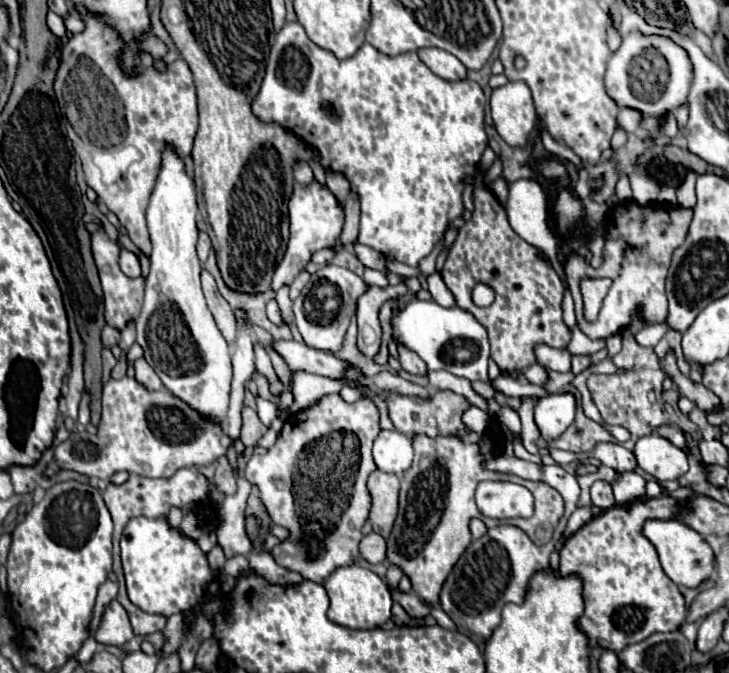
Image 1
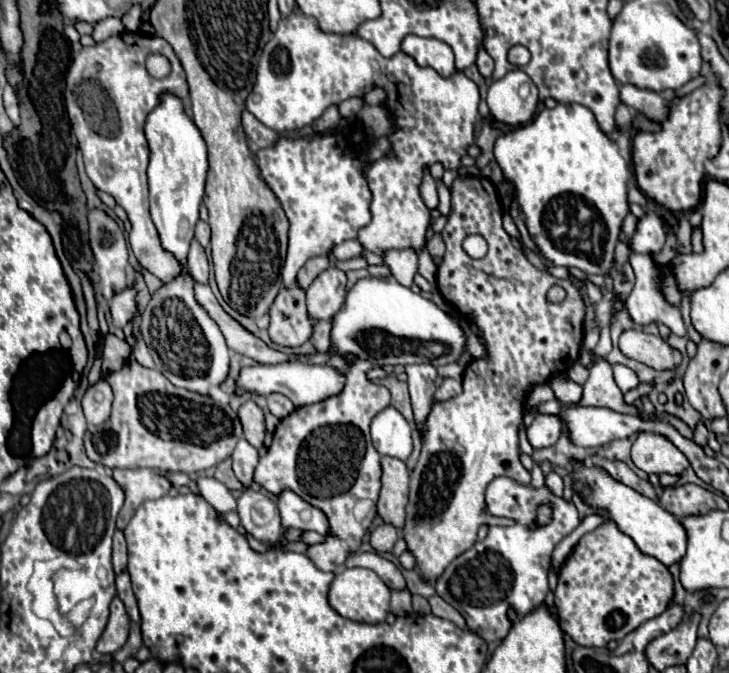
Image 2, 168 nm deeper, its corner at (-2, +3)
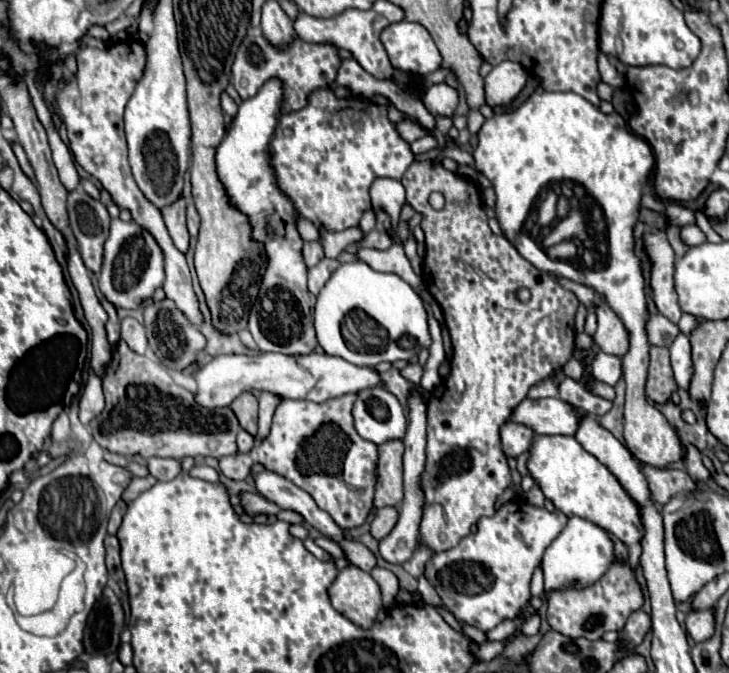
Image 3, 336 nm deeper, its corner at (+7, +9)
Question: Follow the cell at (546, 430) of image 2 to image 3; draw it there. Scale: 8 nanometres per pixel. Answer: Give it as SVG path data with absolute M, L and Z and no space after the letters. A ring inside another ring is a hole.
M507 421L507 425L501 427L499 435L501 435L503 453L507 457L519 457L521 453L525 453L533 439L533 431L529 427L513 423L513 421Z

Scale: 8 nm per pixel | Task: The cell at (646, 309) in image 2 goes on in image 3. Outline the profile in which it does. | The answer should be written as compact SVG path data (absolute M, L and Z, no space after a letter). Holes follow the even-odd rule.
M683 333L673 341L669 347L670 362L675 371L675 381L683 393L687 393L691 377L693 377L693 365L691 365L691 341Z

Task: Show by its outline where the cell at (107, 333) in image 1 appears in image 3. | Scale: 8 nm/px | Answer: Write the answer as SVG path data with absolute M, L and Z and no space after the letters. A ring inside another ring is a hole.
M111 219L109 237L103 247L103 267L99 273L99 289L107 301L111 301L117 309L137 309L155 293L155 289L163 287L163 281L163 251L159 249L155 237L151 237L151 233L135 221Z

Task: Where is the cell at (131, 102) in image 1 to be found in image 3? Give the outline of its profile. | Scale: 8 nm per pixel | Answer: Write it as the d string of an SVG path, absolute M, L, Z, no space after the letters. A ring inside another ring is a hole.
M121 43L113 45L107 49L95 49L95 47L85 47L77 55L77 73L75 77L67 79L65 83L59 85L57 91L57 105L59 105L59 115L63 119L65 115L65 125L71 141L71 151L77 159L77 163L95 179L101 181L103 189L107 189L113 197L113 201L121 209L129 209L133 219L143 225L147 231L153 233L157 243L163 249L165 255L165 285L163 291L165 295L175 301L177 309L191 321L191 325L199 327L203 317L199 313L199 303L191 287L191 273L185 263L185 255L175 249L167 227L163 225L159 209L143 197L141 189L135 185L135 179L131 175L131 167L127 161L127 141L123 133L123 109L139 81L145 69L145 49L143 45L137 43Z

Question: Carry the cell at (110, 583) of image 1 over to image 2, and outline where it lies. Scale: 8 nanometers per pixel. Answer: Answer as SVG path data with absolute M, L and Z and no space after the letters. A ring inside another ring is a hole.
M116 531L114 535L114 551L112 551L112 565L114 565L114 573L120 575L126 569L128 563L128 555L126 555L126 541L124 541L124 533Z

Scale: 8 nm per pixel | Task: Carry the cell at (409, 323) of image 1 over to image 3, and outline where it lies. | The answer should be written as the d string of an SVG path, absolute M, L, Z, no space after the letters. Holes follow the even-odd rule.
M363 261L343 263L335 269L329 281L317 295L315 303L315 331L319 345L329 353L337 355L355 365L375 367L381 361L397 361L397 359L413 359L419 355L423 347L431 345L431 335L427 329L427 313L421 297L395 273L383 273L371 269Z

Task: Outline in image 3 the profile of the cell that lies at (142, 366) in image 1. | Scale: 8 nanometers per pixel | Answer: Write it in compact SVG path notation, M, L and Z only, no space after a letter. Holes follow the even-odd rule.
M125 317L121 321L121 339L129 345L129 349L133 349L135 353L143 355L145 349L147 349L147 335L145 335L145 329L143 325L133 319L133 317Z

